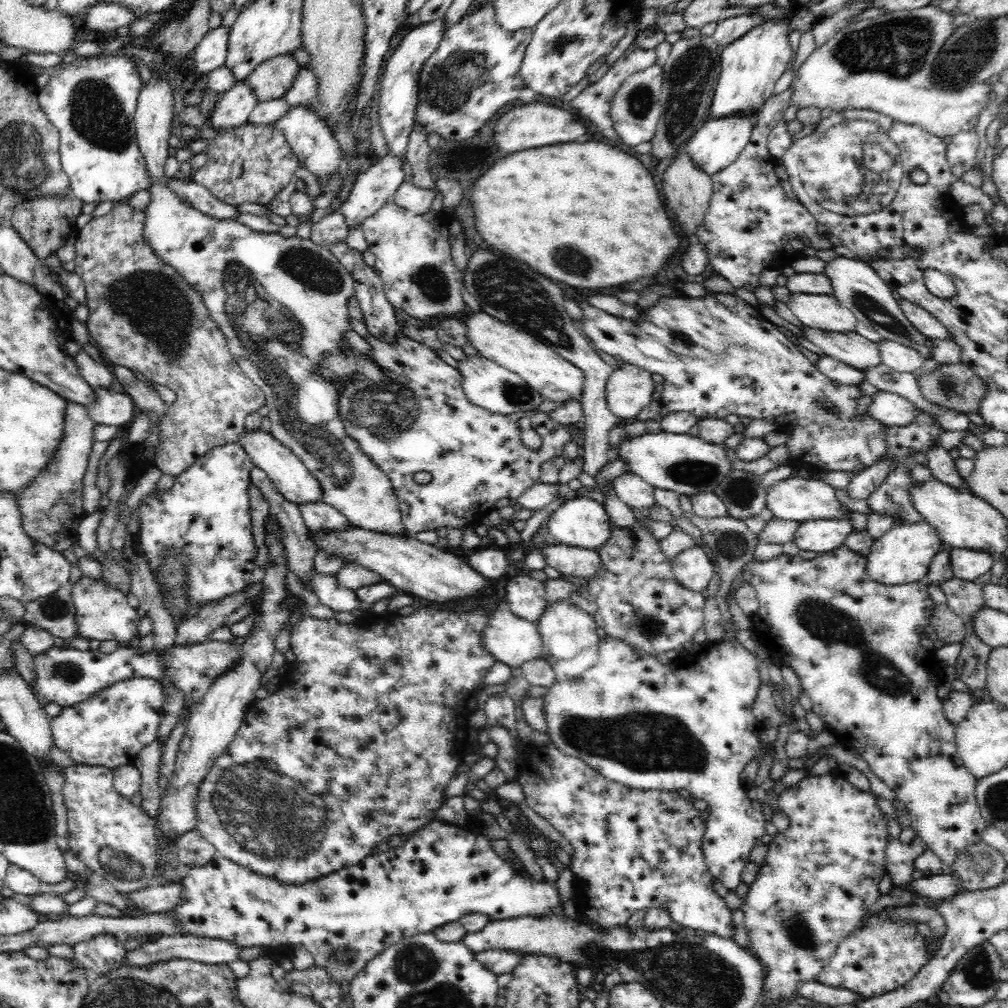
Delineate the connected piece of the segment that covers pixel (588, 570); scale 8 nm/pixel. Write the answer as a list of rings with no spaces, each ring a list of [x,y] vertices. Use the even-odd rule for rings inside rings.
[[[552,544],[542,551],[546,565],[552,566],[561,574],[570,574],[578,578],[588,578],[602,570],[600,557],[594,550],[568,547],[566,544]]]

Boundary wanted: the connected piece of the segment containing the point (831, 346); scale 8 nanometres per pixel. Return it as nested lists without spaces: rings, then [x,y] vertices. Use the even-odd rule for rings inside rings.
[[[801,324],[802,336],[830,356],[858,370],[880,364],[880,353],[876,343],[855,330],[850,332],[826,332]]]

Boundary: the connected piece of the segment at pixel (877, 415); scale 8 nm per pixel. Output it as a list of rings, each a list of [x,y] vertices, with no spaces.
[[[878,391],[867,413],[888,427],[910,424],[918,409],[907,398],[892,392]]]

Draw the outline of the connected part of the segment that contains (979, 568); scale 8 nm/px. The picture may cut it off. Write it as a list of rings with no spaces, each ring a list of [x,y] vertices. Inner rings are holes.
[[[950,548],[953,576],[960,580],[976,581],[994,566],[990,553],[966,548]]]

